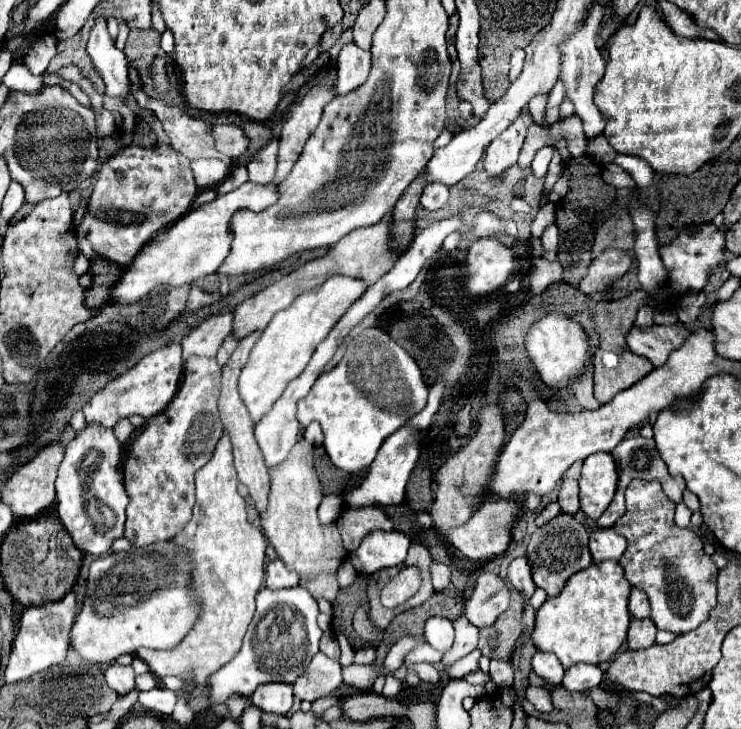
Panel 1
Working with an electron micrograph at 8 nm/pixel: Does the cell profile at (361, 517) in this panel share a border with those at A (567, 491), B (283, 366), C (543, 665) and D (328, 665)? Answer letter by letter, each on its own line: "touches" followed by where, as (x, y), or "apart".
A: apart
B: apart
C: apart
D: apart

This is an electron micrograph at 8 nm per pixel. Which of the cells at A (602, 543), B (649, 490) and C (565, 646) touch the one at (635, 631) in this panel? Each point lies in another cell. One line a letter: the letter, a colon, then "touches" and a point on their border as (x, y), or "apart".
A: apart
B: touches (653, 623)
C: touches (628, 629)

